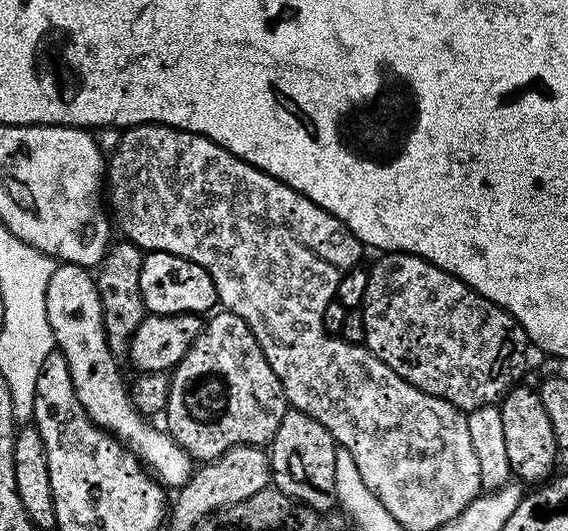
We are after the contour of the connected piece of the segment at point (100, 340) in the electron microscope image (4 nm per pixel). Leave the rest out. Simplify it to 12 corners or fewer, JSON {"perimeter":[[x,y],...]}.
{"perimeter":[[60,263],[44,320],[78,403],[161,485],[193,458],[132,405],[95,276]]}

